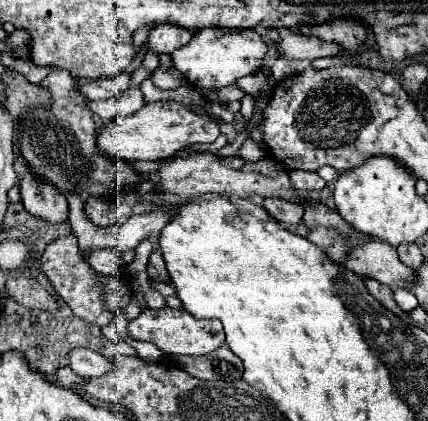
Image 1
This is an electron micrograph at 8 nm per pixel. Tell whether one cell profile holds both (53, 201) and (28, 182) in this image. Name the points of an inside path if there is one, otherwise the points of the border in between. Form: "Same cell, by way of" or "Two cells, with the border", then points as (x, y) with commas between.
Same cell, by way of (50, 203), (34, 203)

